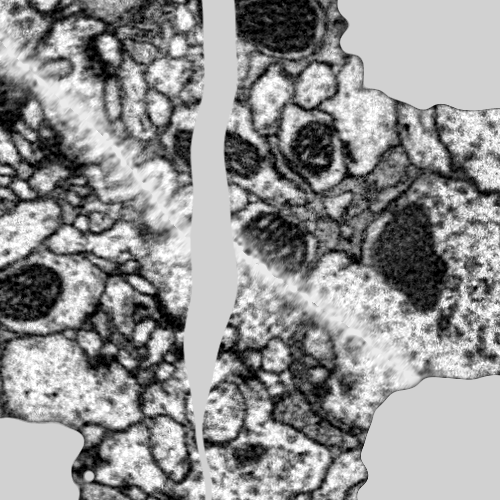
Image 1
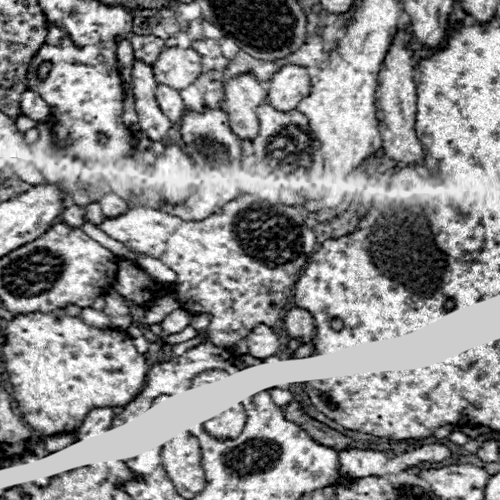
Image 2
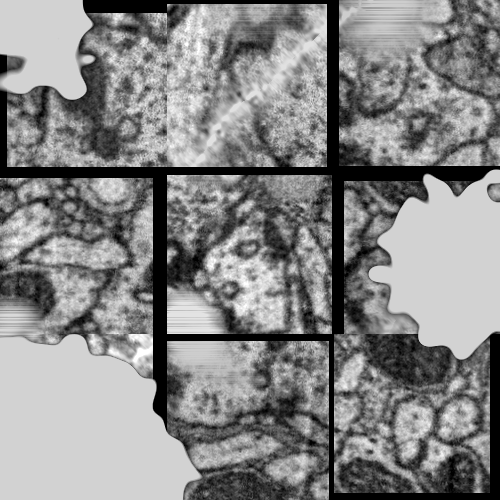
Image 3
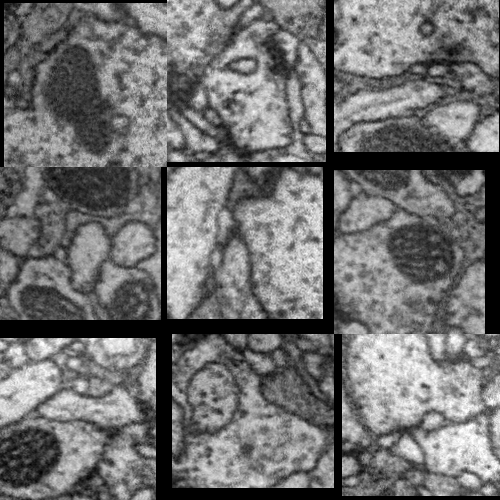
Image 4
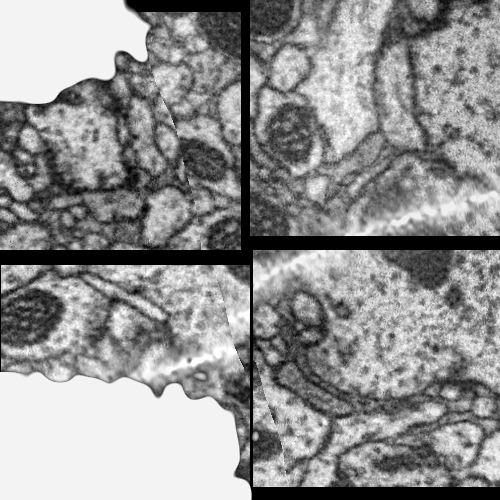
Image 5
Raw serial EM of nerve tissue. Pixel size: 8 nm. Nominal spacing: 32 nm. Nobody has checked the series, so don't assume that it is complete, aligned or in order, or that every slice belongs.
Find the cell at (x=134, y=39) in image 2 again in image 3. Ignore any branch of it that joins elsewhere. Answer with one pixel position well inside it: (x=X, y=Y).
(x=324, y=232)

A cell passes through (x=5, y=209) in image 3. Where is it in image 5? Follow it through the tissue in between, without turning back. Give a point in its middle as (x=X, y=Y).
(x=22, y=210)

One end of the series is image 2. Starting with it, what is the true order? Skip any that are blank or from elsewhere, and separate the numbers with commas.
2, 5, 1, 4, 3

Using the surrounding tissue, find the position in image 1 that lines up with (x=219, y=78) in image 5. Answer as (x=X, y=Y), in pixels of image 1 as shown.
(x=251, y=71)

